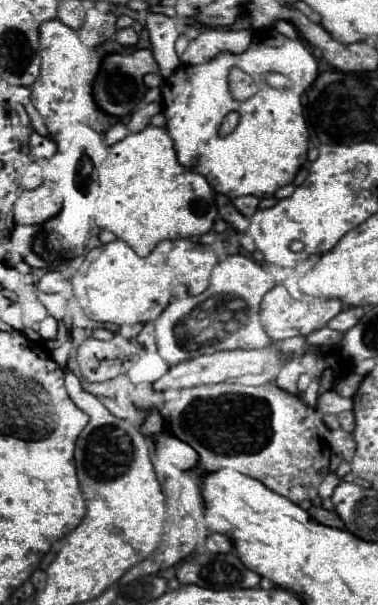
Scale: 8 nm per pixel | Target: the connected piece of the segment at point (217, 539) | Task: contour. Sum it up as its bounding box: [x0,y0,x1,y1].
[207,533,233,553]

